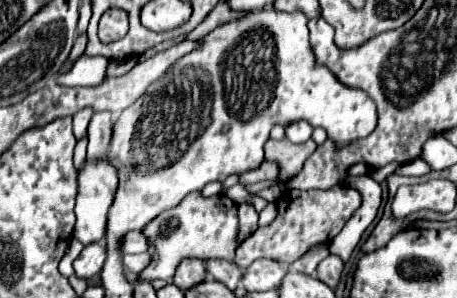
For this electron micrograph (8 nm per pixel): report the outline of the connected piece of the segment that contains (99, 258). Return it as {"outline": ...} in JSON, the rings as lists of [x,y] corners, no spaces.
{"outline":[[[89,244],[83,248],[79,258],[73,262],[75,274],[79,278],[91,278],[101,272],[103,262],[105,262],[105,248],[99,244]]]}

